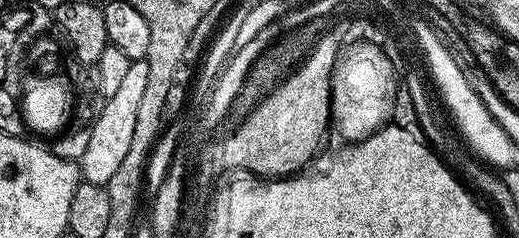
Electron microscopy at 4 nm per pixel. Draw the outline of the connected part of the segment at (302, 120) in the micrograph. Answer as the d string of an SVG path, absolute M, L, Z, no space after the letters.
M326 31L308 59L261 102L257 114L246 114L245 124L241 123L232 132L237 139L237 161L241 161L242 172L257 177L288 177L308 168L305 166L309 158L311 163L318 154L320 143L331 127L329 82L337 55L341 52L337 46L338 36Z

